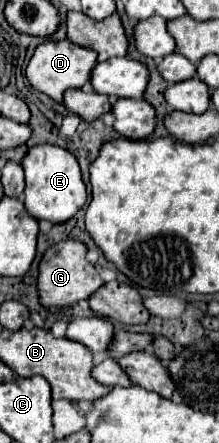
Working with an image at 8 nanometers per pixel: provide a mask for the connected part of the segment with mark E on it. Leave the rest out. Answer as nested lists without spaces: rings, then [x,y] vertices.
[[[36,145],[22,159],[22,167],[26,173],[24,205],[26,211],[36,219],[46,219],[50,223],[64,223],[84,205],[86,185],[82,181],[78,161],[68,149],[56,145]]]

